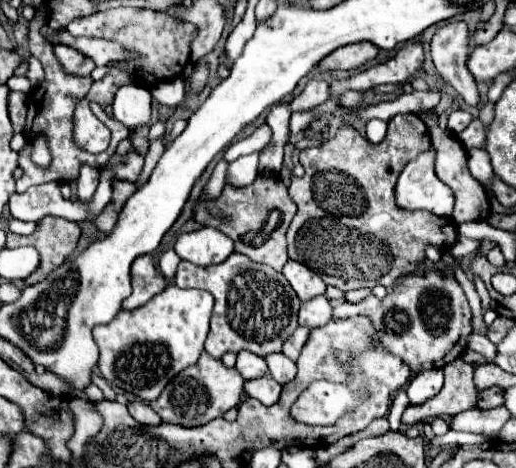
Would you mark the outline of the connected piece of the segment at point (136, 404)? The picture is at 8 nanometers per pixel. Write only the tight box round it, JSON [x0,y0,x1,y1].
[128,401,162,425]

